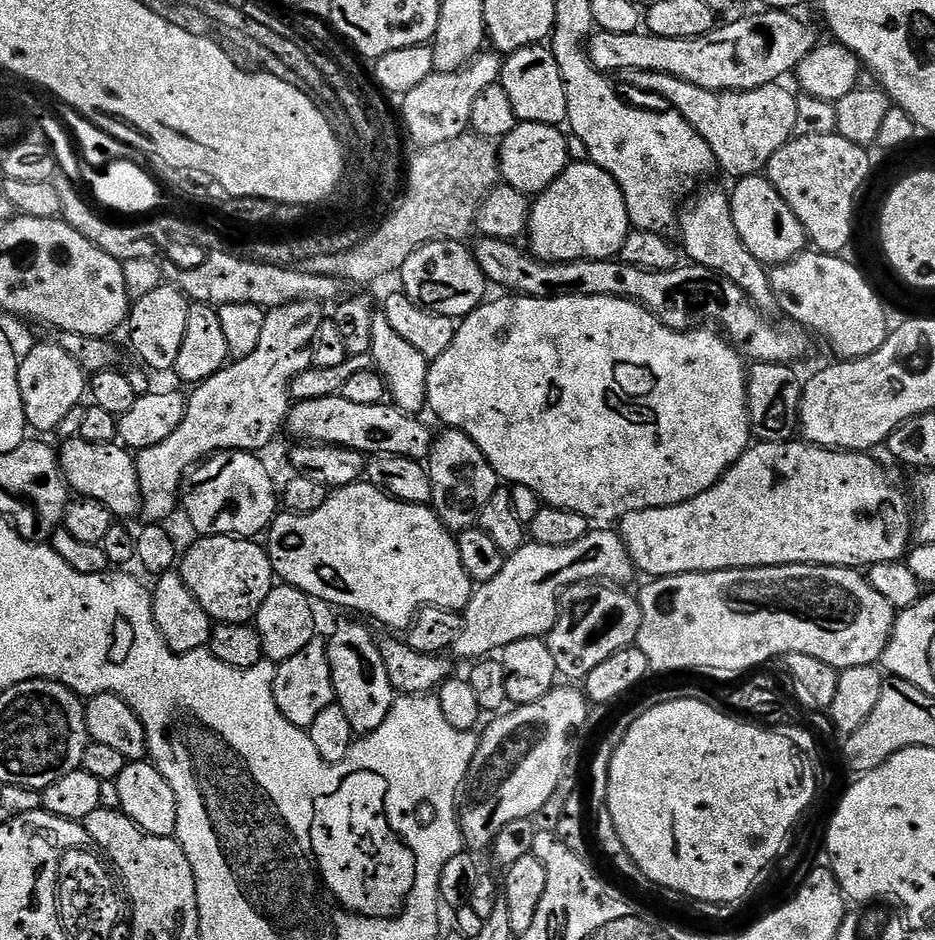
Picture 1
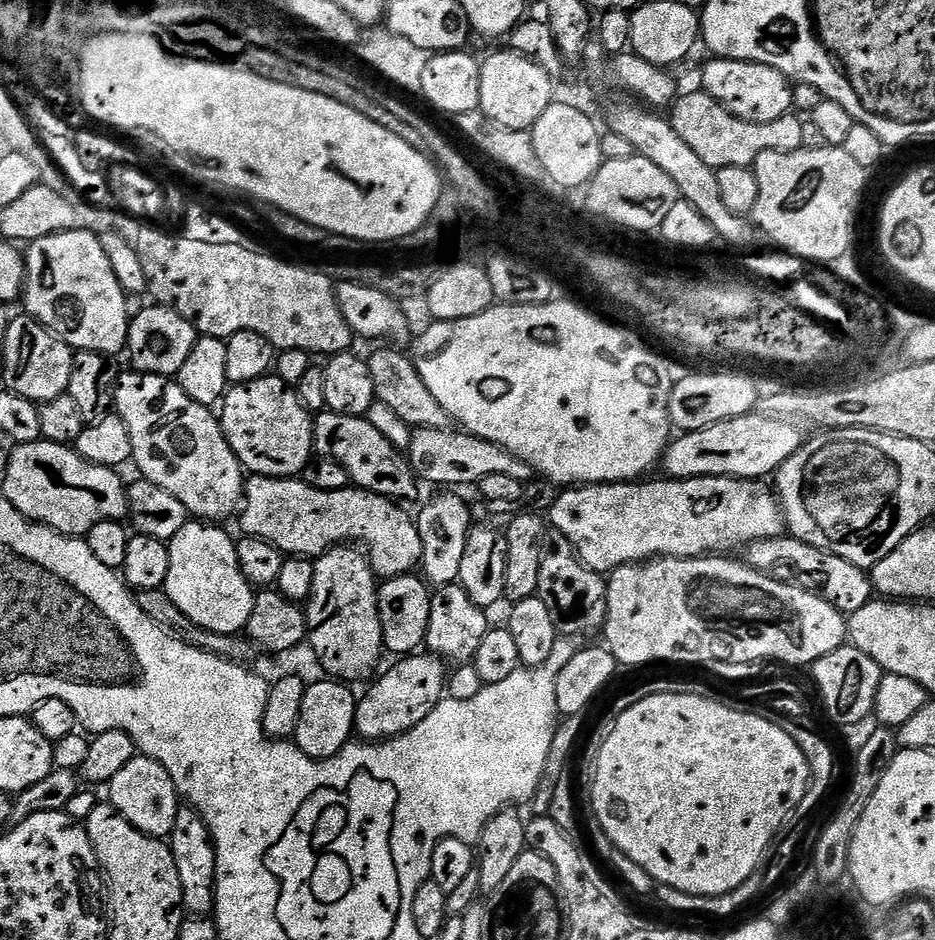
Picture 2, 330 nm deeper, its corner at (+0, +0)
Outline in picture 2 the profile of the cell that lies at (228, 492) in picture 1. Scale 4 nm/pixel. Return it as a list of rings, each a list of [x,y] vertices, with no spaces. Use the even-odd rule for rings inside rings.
[[[128,370],[116,384],[114,412],[130,430],[132,460],[143,479],[174,494],[197,521],[224,522],[220,520],[237,515],[244,499],[246,472],[209,405],[194,402],[175,379]]]

